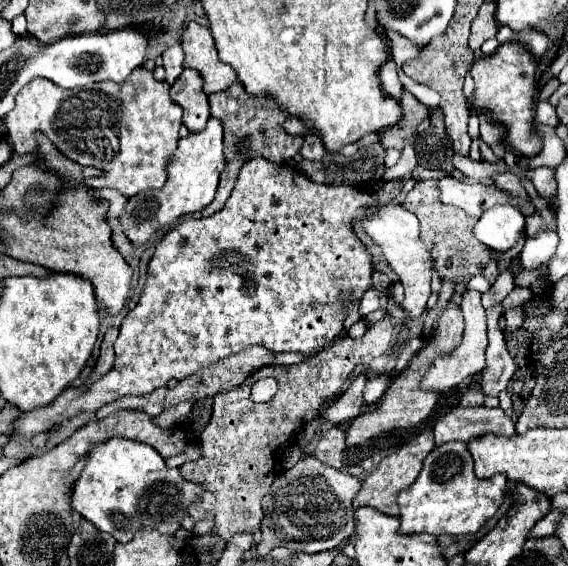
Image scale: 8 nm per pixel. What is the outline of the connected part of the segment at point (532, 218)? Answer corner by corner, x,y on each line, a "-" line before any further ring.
536,210
534,214
530,214
530,216
526,216
526,236
530,238
530,236
536,236
540,230
546,230
546,222
542,220
542,216
540,216
540,212

